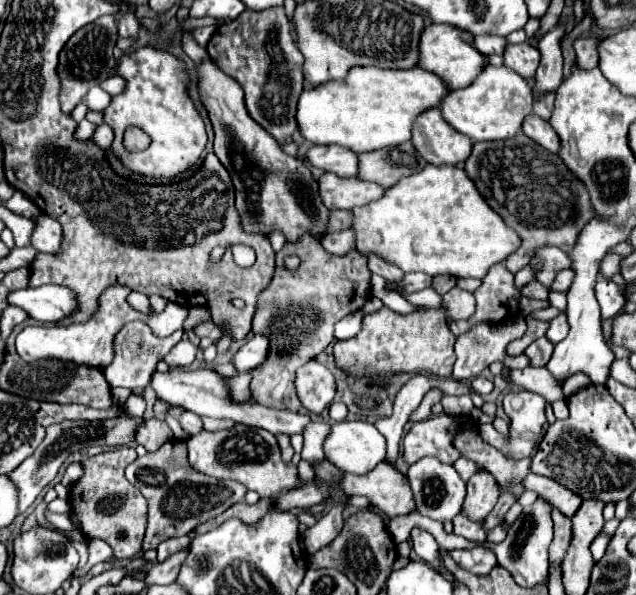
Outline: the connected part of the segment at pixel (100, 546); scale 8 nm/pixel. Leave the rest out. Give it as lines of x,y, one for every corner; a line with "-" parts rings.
88,539
86,541
88,546
88,562
85,569
76,569
73,576
82,578
87,572
96,564
106,562
113,556
111,547
101,539

